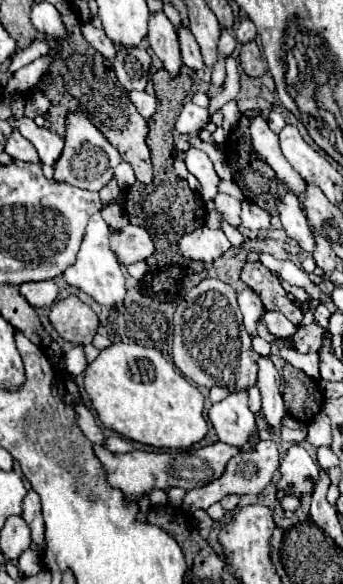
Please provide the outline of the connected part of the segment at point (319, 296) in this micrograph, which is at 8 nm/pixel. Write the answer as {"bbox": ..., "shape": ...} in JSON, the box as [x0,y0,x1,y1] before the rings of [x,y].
{"bbox":[261,253,325,301],"shape":[[[261,253],[261,263],[271,271],[275,273],[281,281],[287,281],[289,285],[297,285],[297,287],[303,287],[311,299],[317,299],[317,301],[325,301],[325,295],[319,291],[319,287],[307,277],[307,273],[297,267],[295,263],[291,261],[281,261],[281,259],[275,259],[273,255],[267,255],[267,253]]]}

